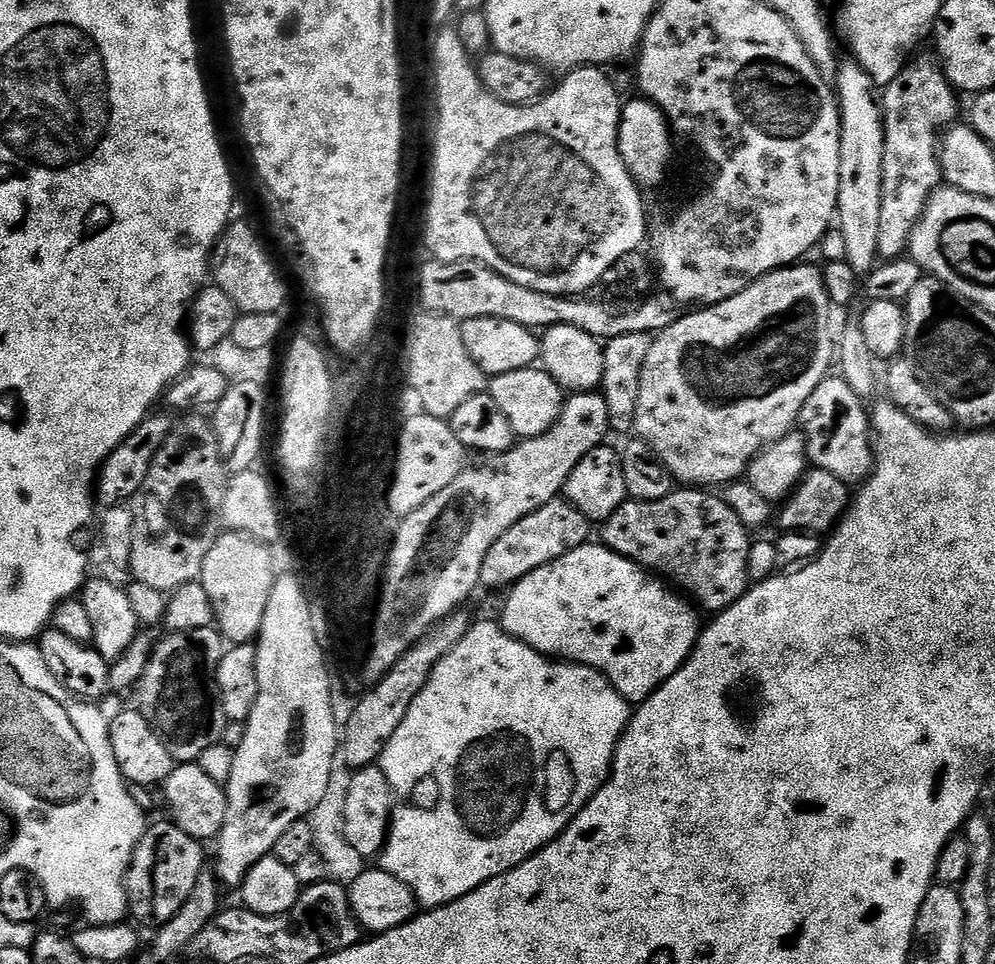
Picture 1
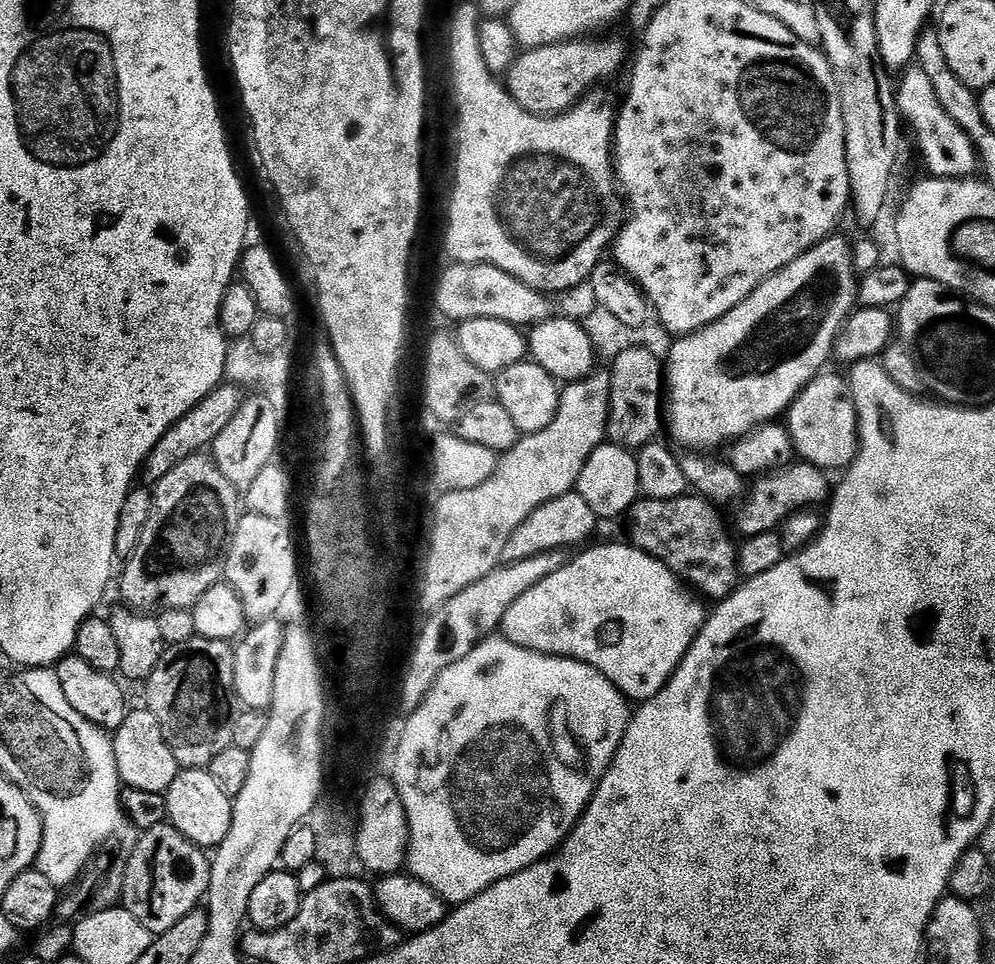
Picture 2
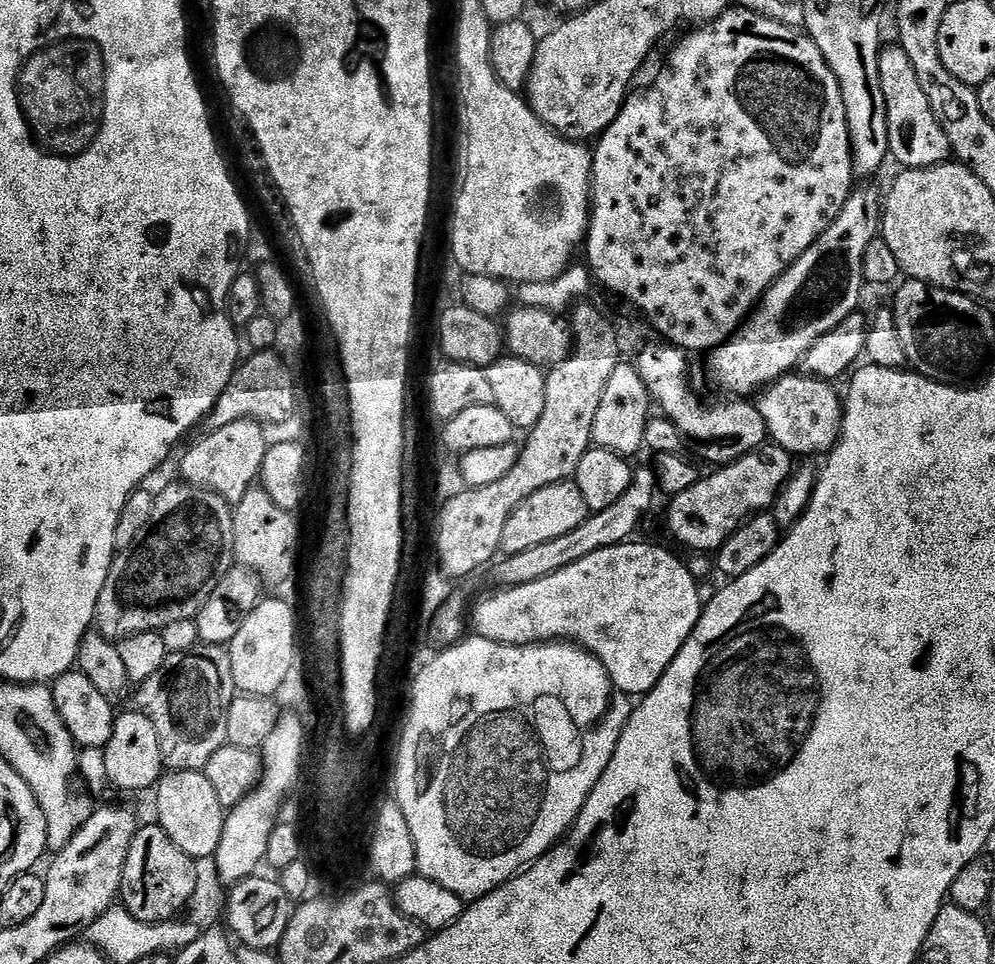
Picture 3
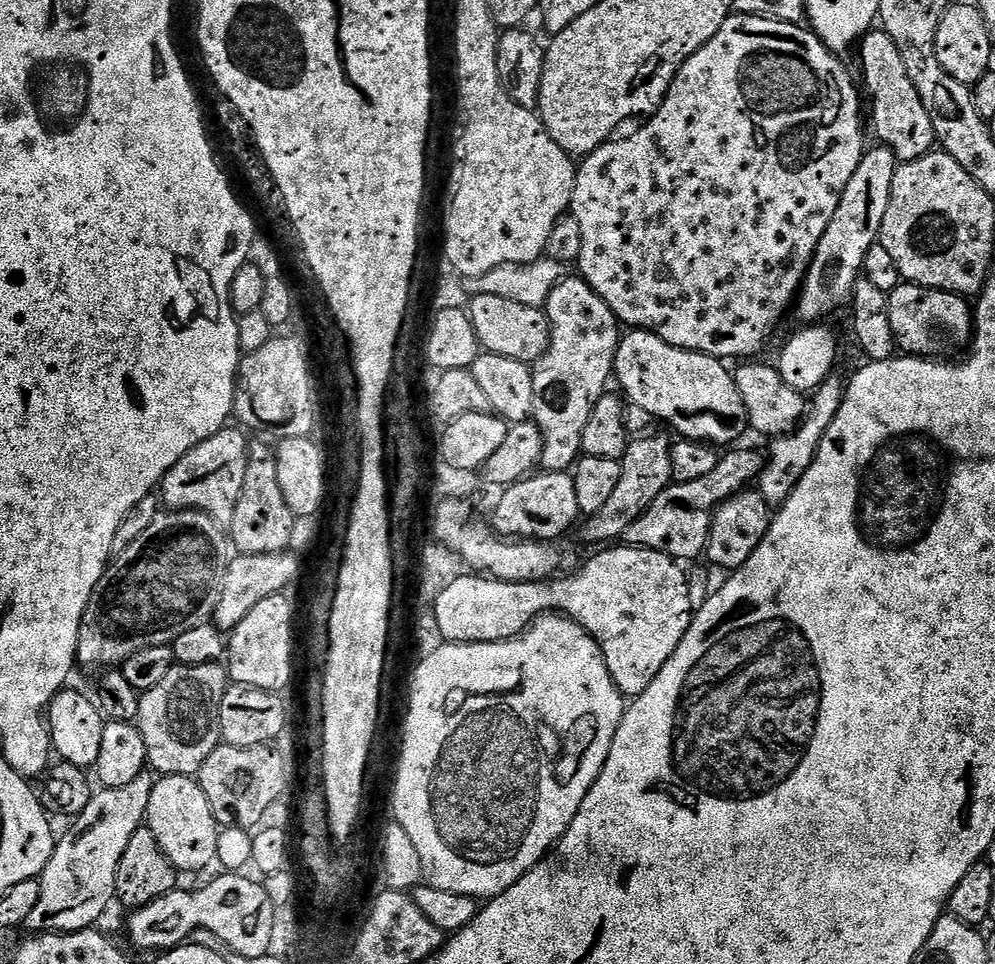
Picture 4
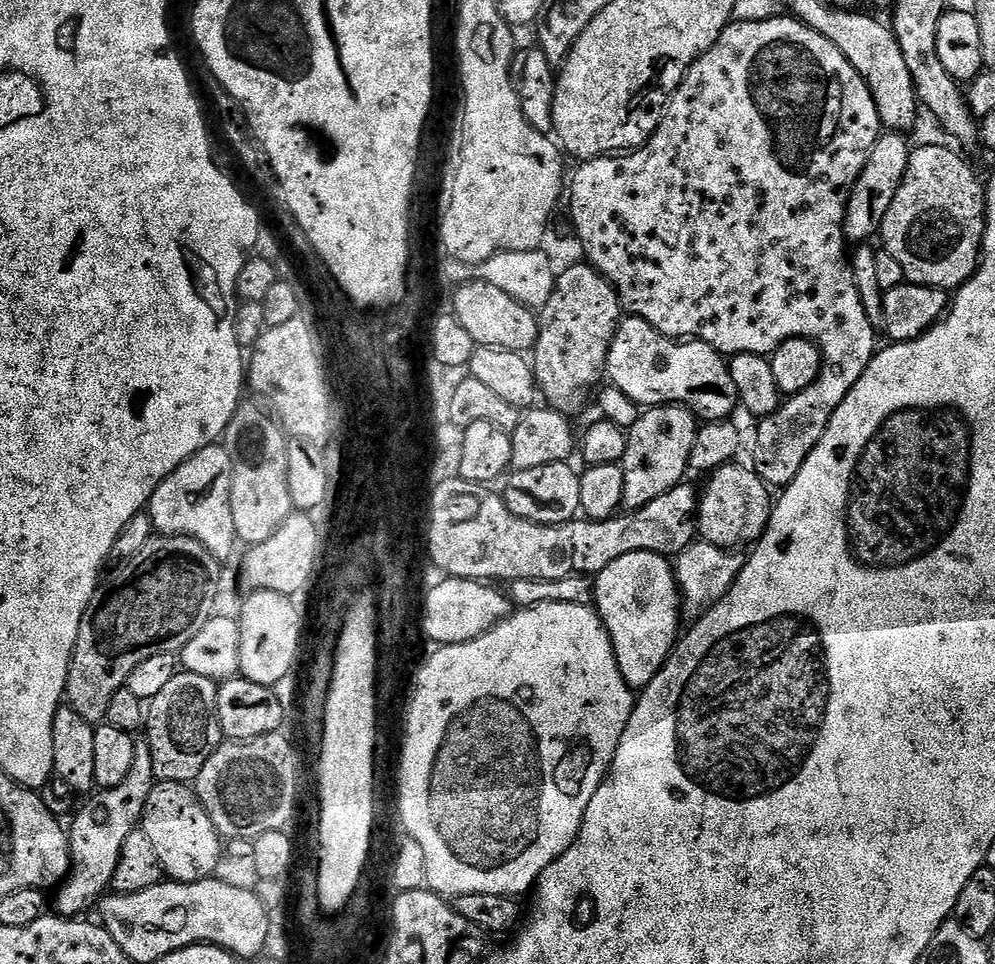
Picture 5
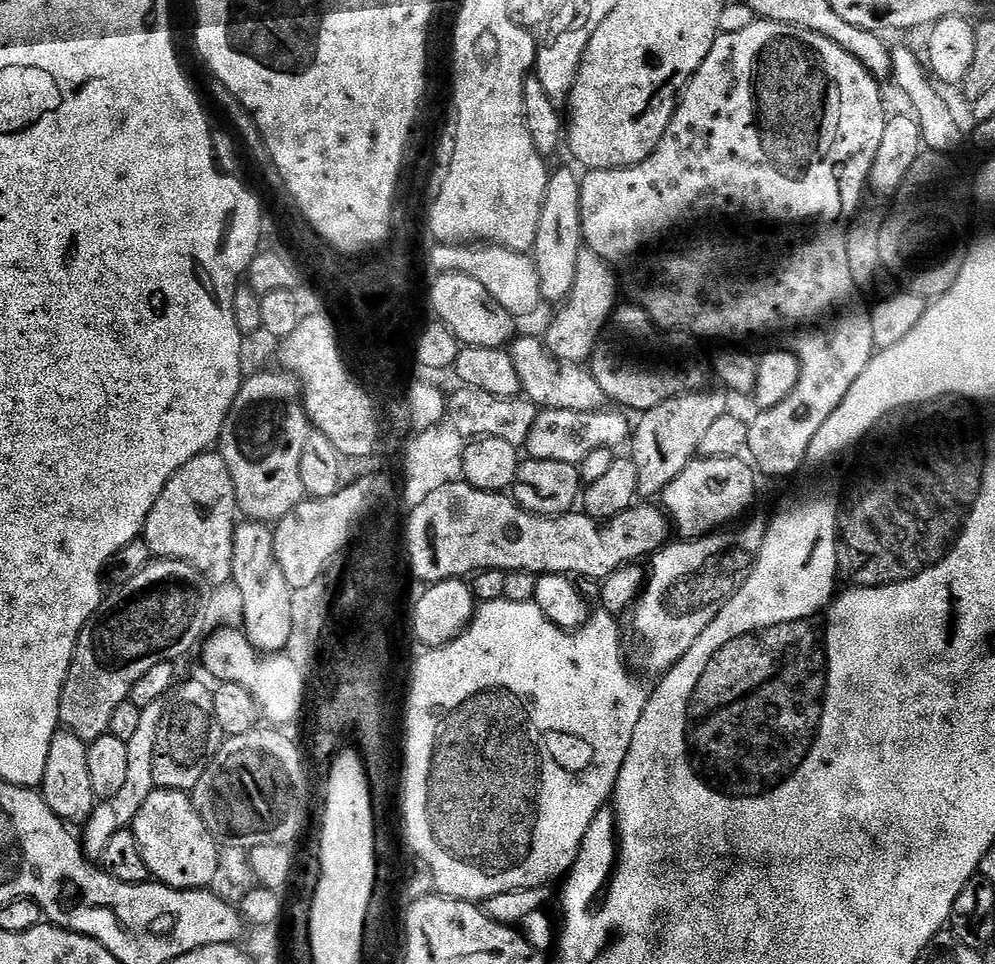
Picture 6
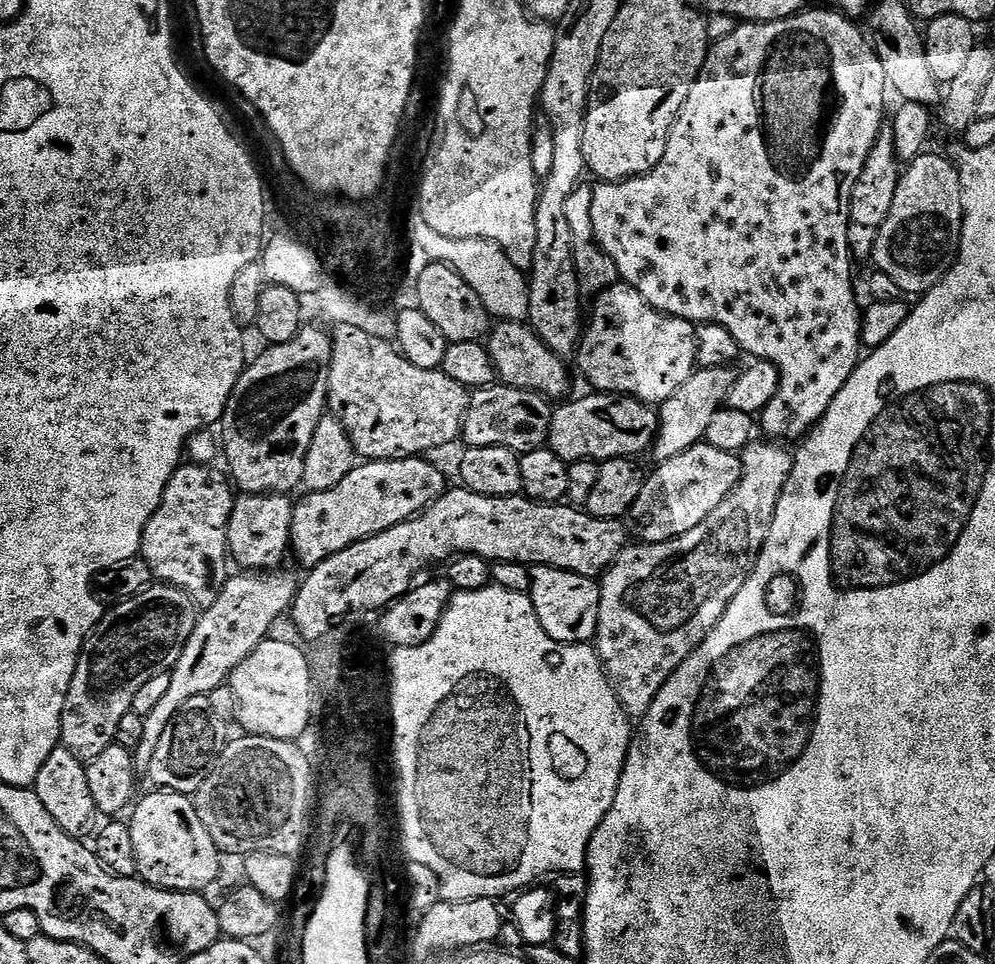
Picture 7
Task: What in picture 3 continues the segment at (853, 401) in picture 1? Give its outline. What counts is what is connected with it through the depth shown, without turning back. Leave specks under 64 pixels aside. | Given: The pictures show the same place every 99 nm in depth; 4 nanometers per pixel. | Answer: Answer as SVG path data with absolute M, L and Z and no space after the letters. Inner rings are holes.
M789 374L763 389L758 396L758 407L766 422L771 443L791 452L796 458L812 456L815 452L831 452L840 439L840 426L844 423L841 393L839 396L832 388L835 387L826 380Z

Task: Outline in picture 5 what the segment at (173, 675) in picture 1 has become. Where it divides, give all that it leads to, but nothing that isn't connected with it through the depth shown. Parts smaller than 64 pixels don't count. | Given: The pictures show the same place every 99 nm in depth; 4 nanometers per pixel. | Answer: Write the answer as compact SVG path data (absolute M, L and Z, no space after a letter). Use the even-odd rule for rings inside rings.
M180 670L167 686L147 701L146 739L157 781L191 785L202 766L210 762L210 754L218 750L225 737L219 726L217 687L217 681L202 674Z

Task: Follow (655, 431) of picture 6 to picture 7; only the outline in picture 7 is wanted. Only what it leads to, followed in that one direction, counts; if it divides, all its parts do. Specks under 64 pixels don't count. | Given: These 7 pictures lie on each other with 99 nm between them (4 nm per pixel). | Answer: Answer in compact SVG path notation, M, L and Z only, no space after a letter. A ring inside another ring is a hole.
M697 367L682 386L670 394L658 408L658 427L654 441L654 452L660 460L668 460L674 454L701 443L706 434L706 422L721 408L728 397L728 388L736 381L737 369Z

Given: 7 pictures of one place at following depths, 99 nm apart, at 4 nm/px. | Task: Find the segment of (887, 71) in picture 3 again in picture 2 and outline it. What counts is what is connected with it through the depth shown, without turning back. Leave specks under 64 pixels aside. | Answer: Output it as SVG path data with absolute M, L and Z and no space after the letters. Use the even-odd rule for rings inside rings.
M909 66L903 69L904 76L895 85L896 108L900 112L901 121L912 131L916 139L916 148L924 159L933 177L941 180L963 180L972 178L978 172L978 157L976 147L971 138L942 110L938 102L938 94L934 94L934 86L930 86L930 78L919 66Z

